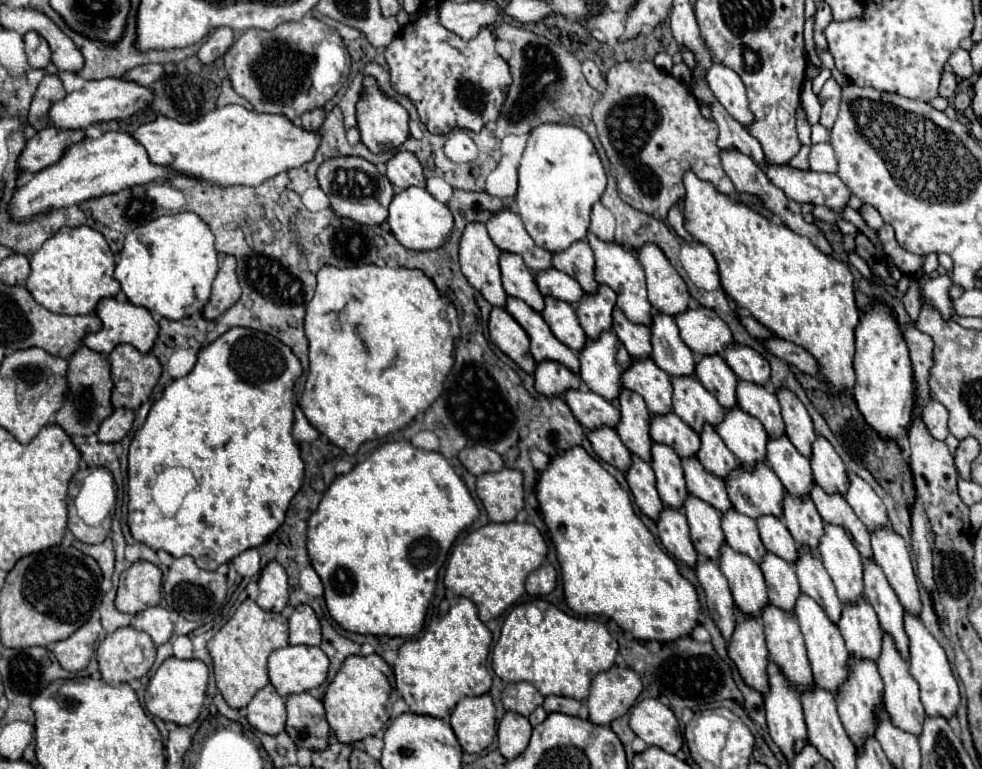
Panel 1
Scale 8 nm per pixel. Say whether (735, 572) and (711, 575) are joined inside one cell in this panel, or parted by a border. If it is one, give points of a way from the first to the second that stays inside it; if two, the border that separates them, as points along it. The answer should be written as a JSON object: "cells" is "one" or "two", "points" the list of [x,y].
{"cells":"two","points":[[717,560],[720,571],[728,580],[735,608]]}

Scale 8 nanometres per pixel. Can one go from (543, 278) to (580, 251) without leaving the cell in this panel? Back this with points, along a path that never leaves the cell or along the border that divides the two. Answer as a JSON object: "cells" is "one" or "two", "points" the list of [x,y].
{"cells":"two","points":[[553,266],[558,271],[563,271],[576,279],[585,292]]}

